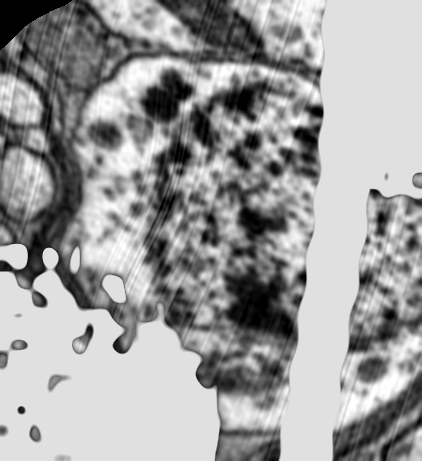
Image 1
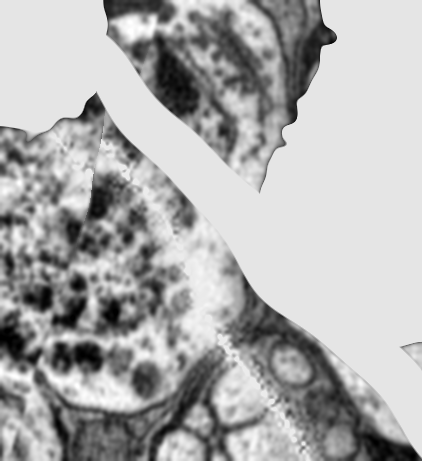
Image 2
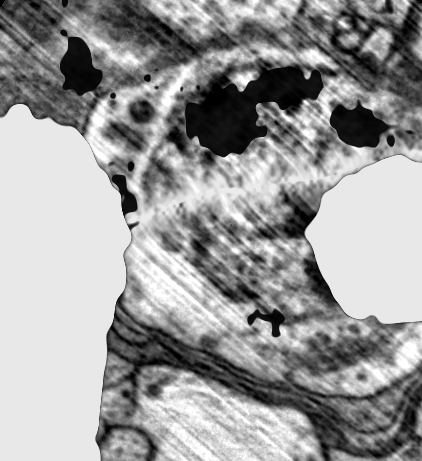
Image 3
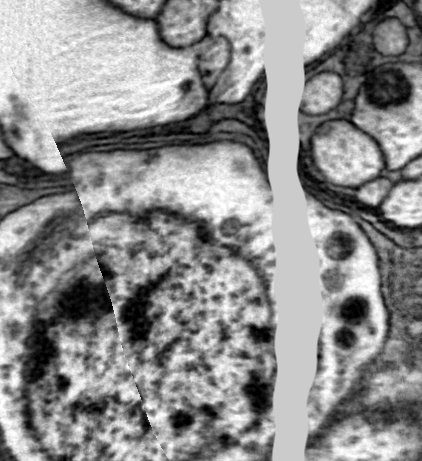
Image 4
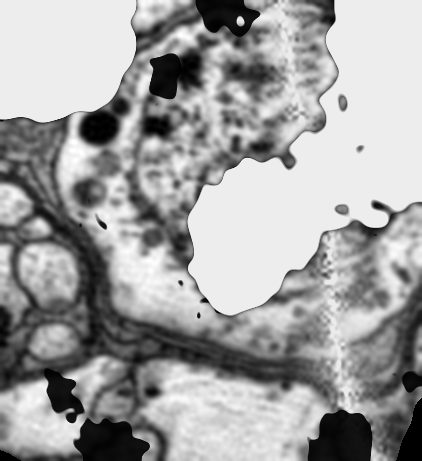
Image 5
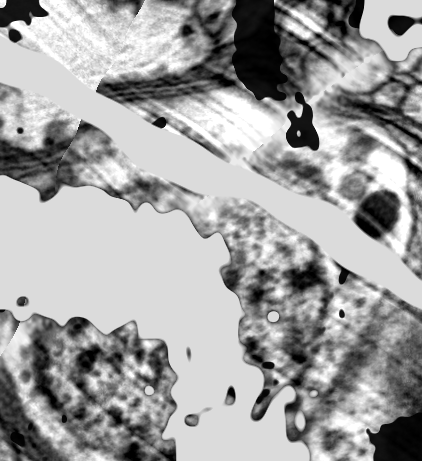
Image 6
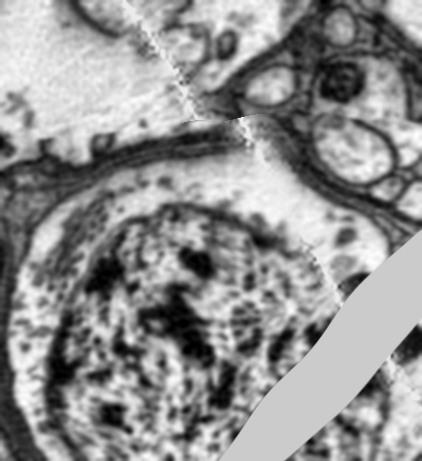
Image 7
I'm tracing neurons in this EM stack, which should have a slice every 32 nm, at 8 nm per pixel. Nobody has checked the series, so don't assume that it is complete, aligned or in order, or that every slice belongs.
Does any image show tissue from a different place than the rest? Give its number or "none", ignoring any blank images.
none

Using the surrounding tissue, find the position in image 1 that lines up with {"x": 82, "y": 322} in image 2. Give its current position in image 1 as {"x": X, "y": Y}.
{"x": 189, "y": 126}

